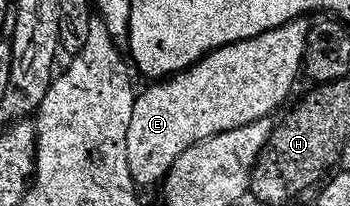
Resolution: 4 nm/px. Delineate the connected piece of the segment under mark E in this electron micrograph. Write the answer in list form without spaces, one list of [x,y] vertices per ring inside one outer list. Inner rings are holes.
[[[306,19],[294,20],[257,38],[209,52],[192,68],[140,91],[135,97],[127,139],[129,174],[133,174],[136,185],[162,185],[177,158],[189,146],[205,142],[205,138],[274,117],[274,112],[290,98],[295,79],[301,76],[310,33],[311,24]]]

